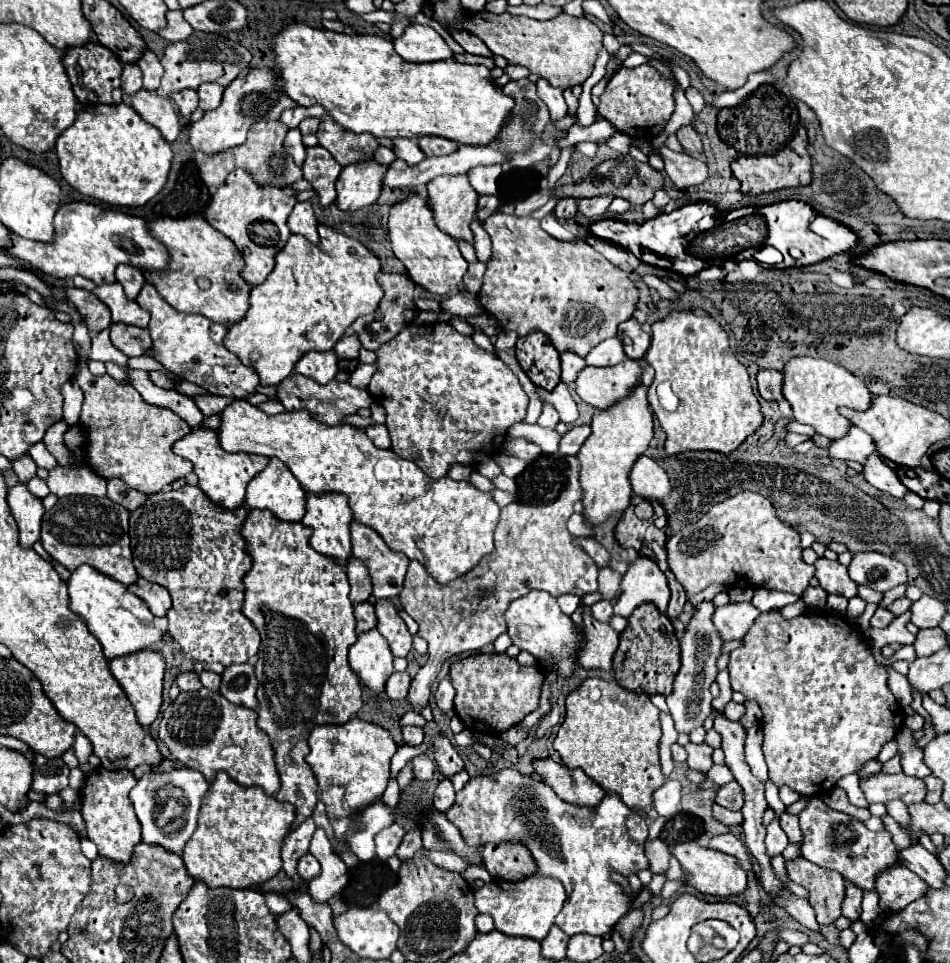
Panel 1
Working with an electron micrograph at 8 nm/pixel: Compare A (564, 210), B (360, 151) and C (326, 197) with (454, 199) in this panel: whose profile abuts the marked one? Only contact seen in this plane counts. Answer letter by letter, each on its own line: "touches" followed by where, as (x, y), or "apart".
A: apart
B: apart
C: apart

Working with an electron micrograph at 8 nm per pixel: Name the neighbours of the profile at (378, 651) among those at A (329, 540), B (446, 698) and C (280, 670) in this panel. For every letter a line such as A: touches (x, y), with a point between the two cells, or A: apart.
A: apart
B: apart
C: touches (350, 665)

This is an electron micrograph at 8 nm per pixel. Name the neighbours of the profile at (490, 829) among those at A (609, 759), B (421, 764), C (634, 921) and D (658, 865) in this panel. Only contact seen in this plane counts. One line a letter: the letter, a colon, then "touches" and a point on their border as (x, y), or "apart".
A: touches (622, 800)
B: apart
C: touches (622, 917)
D: touches (646, 854)

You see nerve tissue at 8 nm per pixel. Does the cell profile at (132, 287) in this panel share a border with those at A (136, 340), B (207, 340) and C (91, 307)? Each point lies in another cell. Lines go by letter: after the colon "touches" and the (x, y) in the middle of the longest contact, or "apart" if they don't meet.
A: apart
B: touches (140, 291)
C: apart

